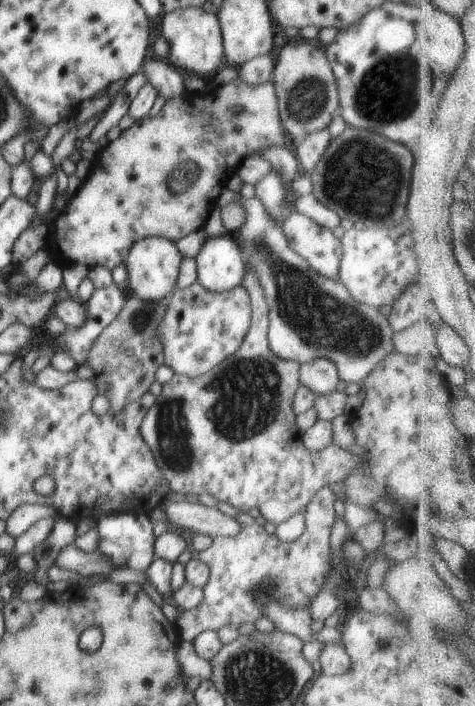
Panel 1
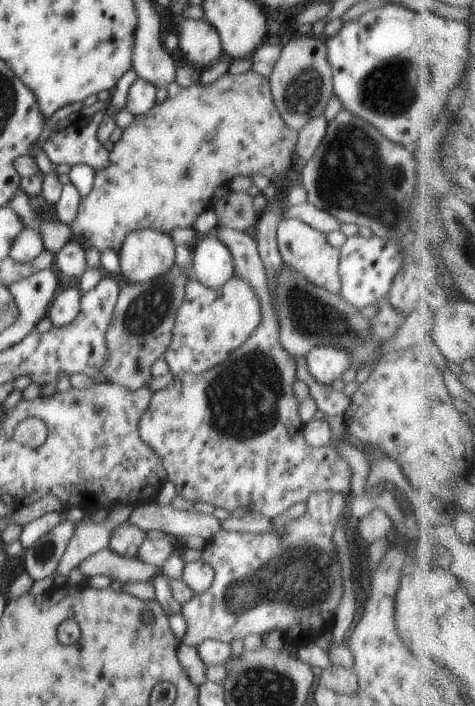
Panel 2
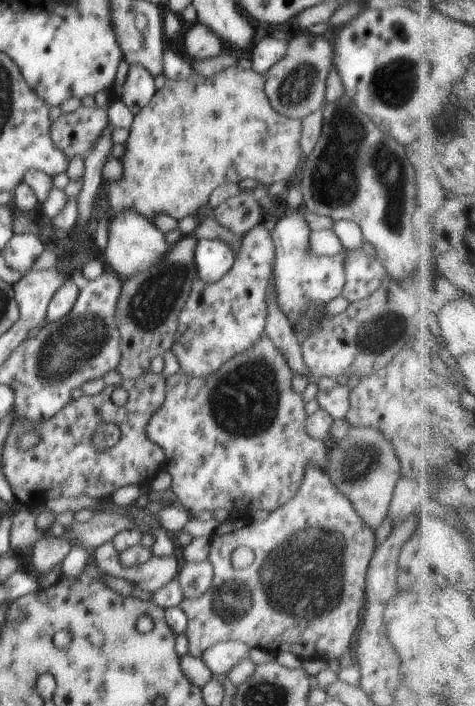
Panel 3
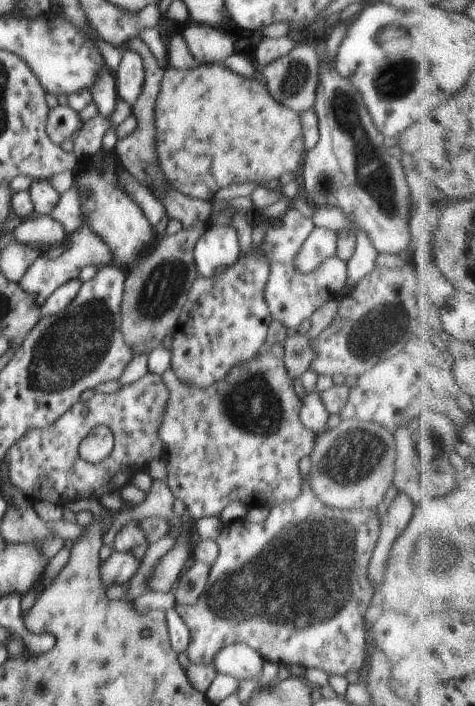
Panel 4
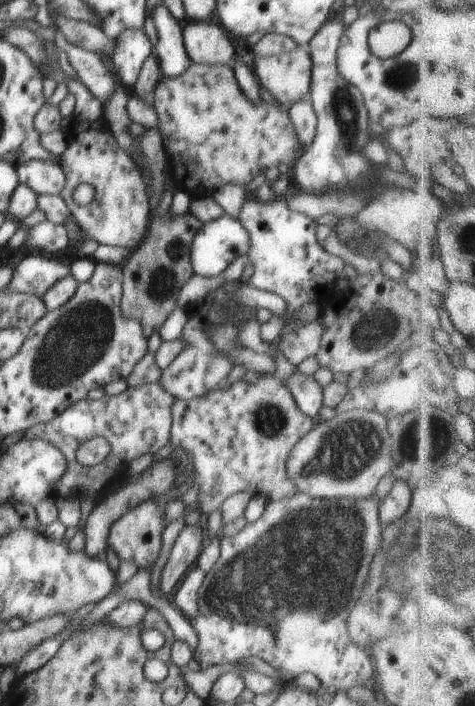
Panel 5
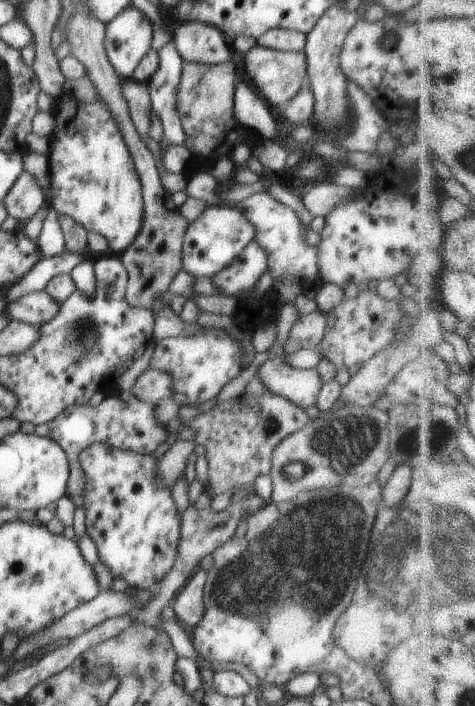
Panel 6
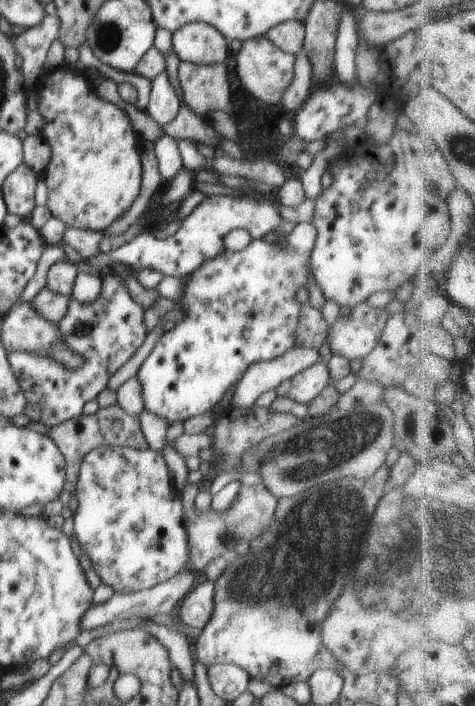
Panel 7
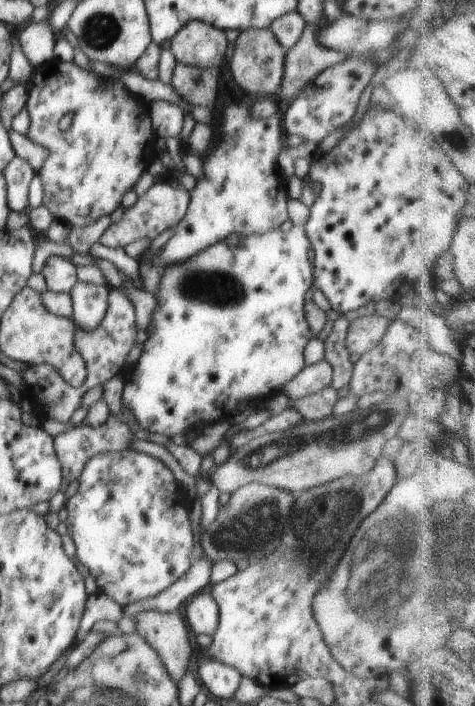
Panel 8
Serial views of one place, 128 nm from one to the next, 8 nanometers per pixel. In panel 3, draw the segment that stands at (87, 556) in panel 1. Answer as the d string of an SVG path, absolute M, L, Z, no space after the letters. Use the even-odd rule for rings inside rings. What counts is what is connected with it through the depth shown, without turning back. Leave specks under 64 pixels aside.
M112 541L105 542L94 552L100 572L114 578L124 578L132 582L133 586L152 593L176 578L182 565L179 555L172 554L170 556L153 555L144 564L130 566L130 568L122 566L118 560L119 552Z

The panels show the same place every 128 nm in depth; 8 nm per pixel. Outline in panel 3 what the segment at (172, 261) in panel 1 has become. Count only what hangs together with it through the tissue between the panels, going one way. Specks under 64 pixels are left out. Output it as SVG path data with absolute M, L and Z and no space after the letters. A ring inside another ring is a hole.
M122 210L112 220L109 220L108 244L102 254L112 268L122 277L128 277L148 272L170 248L170 241L164 233L150 220L140 216L136 210Z

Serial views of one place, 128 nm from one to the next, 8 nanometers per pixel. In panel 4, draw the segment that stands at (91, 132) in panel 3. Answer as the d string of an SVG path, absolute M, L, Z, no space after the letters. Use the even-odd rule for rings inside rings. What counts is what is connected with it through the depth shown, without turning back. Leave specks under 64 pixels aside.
M56 105L49 108L46 118L46 134L54 144L60 145L64 140L73 138L82 130L82 120L78 111L70 108L69 105Z

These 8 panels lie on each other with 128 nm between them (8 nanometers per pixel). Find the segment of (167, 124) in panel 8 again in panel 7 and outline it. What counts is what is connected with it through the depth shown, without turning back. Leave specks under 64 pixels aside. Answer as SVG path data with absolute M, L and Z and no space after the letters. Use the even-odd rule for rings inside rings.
M166 71L158 74L151 80L151 92L145 111L152 116L158 124L170 124L178 116L180 110L180 98L176 90L170 84L170 78Z

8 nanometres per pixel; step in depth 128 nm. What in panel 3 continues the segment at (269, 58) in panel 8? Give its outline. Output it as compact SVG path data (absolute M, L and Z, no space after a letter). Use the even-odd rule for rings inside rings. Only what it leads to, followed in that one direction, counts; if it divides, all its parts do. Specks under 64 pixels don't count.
M296 32L287 41L286 54L265 75L265 91L274 110L301 121L324 107L326 78L333 65L333 48L324 36L310 32Z

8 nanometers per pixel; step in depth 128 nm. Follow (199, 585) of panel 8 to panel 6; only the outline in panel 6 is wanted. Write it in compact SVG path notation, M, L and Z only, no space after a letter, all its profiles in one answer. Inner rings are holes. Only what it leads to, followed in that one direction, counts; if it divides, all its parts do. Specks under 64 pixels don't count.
M156 588L126 589L122 592L111 589L102 589L96 598L89 600L85 605L76 607L74 610L71 610L68 614L65 614L60 618L60 620L56 620L54 624L50 624L50 626L46 626L46 628L42 628L42 630L38 630L38 632L34 632L34 634L30 634L30 636L26 636L26 638L19 640L16 652L14 652L14 661L25 658L33 652L36 652L39 648L48 646L48 644L52 644L52 642L56 642L56 640L62 640L62 638L76 638L77 636L88 632L88 630L94 628L94 626L98 626L98 624L110 620L110 618L122 616L122 614L124 614L124 616L128 616L128 614L132 615L133 613L135 614L152 600L155 590Z

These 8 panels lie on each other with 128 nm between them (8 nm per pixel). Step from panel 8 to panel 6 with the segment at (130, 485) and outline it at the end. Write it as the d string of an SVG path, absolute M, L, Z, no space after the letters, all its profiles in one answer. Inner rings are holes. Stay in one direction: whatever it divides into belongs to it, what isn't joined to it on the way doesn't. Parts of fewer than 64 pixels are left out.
M94 443L80 453L79 461L86 474L84 484L86 534L92 538L102 564L110 568L113 577L122 578L128 589L155 588L172 570L178 554L181 515L172 499L171 490L156 478L158 459L154 454L136 454L132 450L120 450L104 443Z

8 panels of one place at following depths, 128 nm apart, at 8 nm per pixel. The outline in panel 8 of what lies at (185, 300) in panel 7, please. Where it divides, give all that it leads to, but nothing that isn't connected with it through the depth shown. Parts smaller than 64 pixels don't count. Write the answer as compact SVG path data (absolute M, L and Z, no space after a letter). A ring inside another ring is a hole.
M304 226L293 227L289 232L277 229L265 234L250 234L241 236L238 247L230 247L224 242L204 250L196 257L178 265L169 267L162 271L159 292L155 295L157 299L156 311L150 324L150 337L144 343L142 355L130 368L120 372L124 382L124 393L122 403L124 407L132 412L135 420L142 429L150 433L166 434L173 437L196 426L202 422L214 423L225 419L229 412L234 412L242 403L258 404L267 399L274 398L283 387L296 377L306 366L304 361L304 350L312 339L307 319L305 318L305 294L313 285L314 266L312 258L312 246Z

